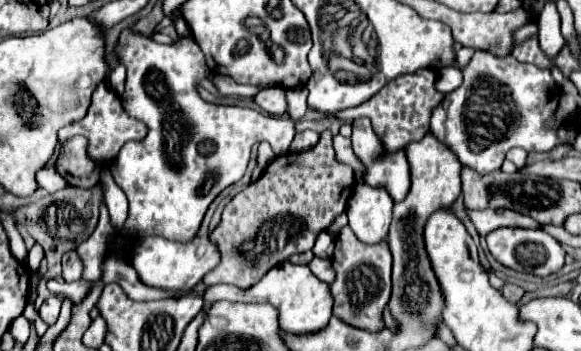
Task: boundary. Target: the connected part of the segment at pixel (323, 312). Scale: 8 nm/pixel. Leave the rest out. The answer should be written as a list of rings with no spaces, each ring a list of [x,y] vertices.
[[[280,263],[272,267],[260,283],[248,287],[248,289],[238,289],[232,285],[214,285],[206,291],[204,301],[218,301],[218,299],[228,299],[228,301],[244,301],[244,303],[270,303],[280,311],[280,327],[290,333],[290,335],[310,335],[320,329],[328,327],[328,321],[332,317],[332,303],[334,297],[330,293],[330,285],[316,279],[306,265],[294,265],[294,263]]]

